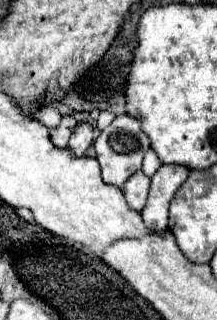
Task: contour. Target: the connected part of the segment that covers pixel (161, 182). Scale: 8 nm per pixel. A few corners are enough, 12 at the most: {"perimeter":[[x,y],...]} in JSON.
{"perimeter":[[162,164],[152,176],[142,220],[168,228],[168,204],[188,168]]}

